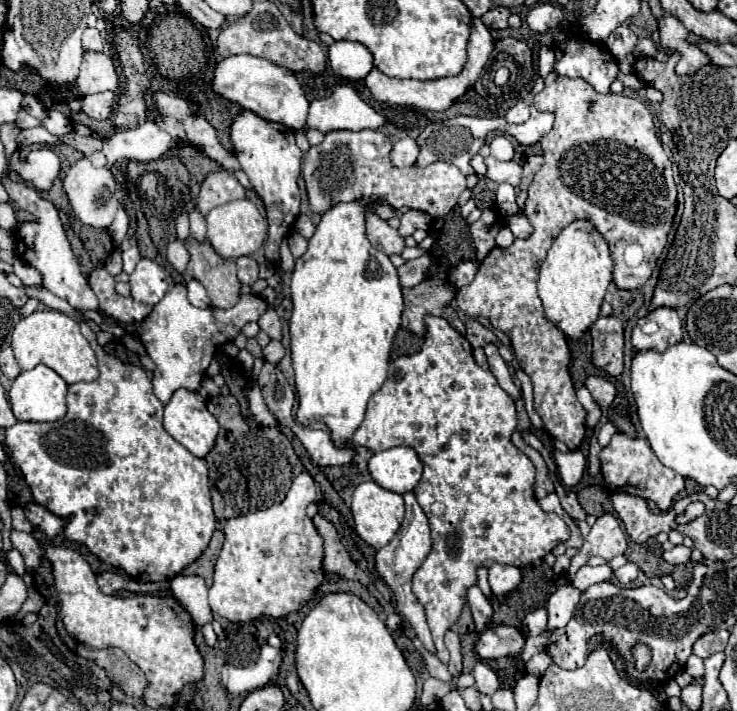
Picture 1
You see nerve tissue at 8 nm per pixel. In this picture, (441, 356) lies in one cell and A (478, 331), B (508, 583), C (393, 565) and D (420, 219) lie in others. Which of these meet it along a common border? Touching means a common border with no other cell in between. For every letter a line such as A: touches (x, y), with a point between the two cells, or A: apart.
A: touches (468, 341)
B: touches (504, 564)
C: touches (420, 566)
D: apart

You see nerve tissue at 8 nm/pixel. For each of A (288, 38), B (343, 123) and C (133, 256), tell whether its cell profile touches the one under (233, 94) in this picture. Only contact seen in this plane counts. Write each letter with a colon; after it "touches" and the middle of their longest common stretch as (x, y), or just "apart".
A: touches (262, 58)
B: touches (307, 116)
C: apart

